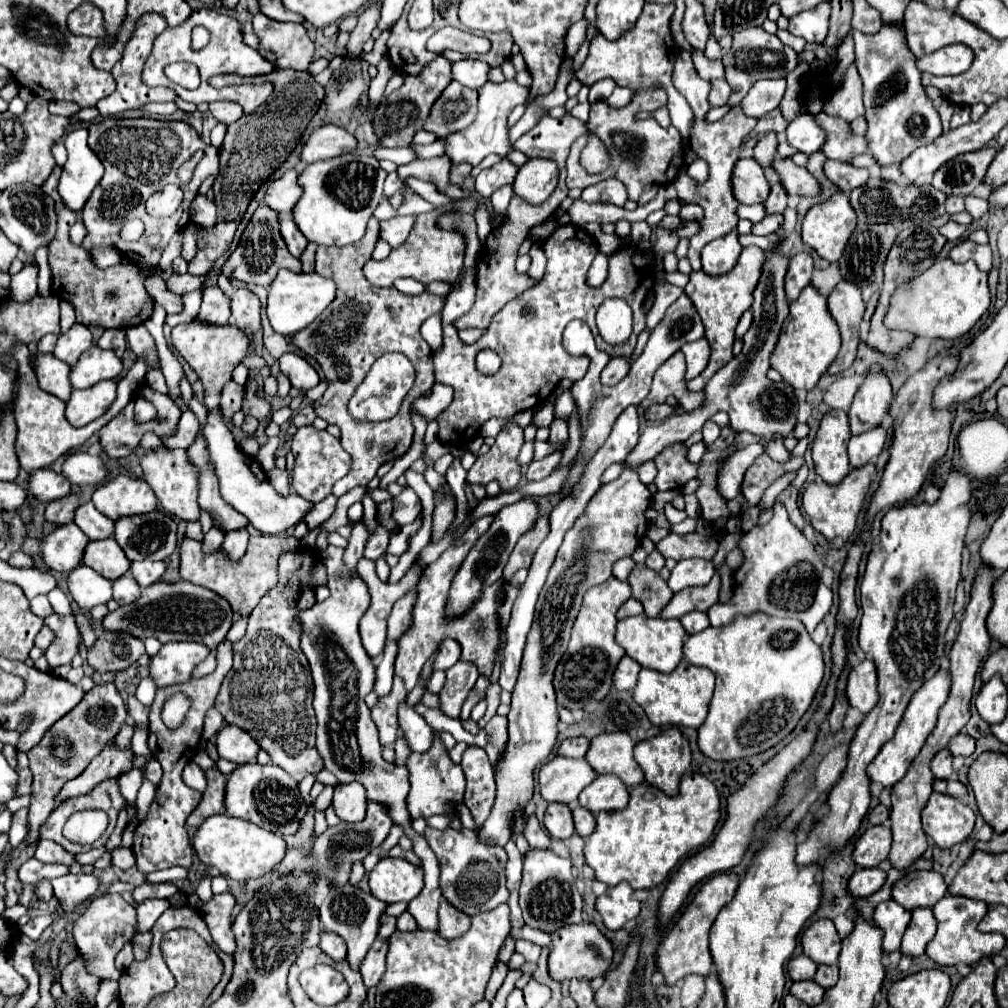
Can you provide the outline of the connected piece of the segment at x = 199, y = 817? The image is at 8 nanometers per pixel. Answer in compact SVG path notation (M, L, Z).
M211 767L205 771L205 777L207 777L207 789L203 791L199 807L195 807L195 811L187 819L191 827L199 827L199 823L203 823L211 815L225 813L225 805L223 805L225 777L223 773L217 767Z

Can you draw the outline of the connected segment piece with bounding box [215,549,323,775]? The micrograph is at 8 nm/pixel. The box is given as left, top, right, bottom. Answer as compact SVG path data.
M309 549L287 551L279 557L279 583L263 595L259 605L249 615L247 633L241 641L233 643L233 669L221 683L221 691L215 699L215 709L223 715L229 725L237 725L245 729L259 743L263 751L269 753L271 763L281 767L291 775L291 771L321 771L323 761L315 749L315 711L313 711L313 679L309 671L309 661L301 651L301 623L297 613L301 609L313 607L315 587L311 585L311 575L317 565L317 557L309 553Z

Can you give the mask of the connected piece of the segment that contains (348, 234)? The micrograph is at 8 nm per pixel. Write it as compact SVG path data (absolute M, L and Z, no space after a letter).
M347 153L347 155L339 155L335 159L325 159L319 163L311 163L303 169L303 173L299 175L297 183L303 189L303 195L299 199L299 203L293 207L293 221L299 227L299 231L305 235L307 241L317 243L317 245L349 245L349 243L357 243L363 235L365 235L365 225L371 219L371 213L375 211L375 207L379 205L381 197L383 197L383 181L385 181L387 173L379 167L379 161L371 155L365 153Z

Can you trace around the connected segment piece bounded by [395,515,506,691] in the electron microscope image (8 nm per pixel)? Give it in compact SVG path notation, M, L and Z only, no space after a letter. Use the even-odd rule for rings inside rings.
M485 515L481 519L477 519L465 533L463 537L451 545L435 563L427 565L421 573L421 579L417 583L417 601L415 607L411 611L411 631L407 631L407 635L403 635L397 651L397 661L395 661L395 675L399 675L405 683L405 689L413 689L415 681L419 679L419 673L425 665L425 661L431 657L431 653L437 649L439 641L445 638L454 638L461 645L461 660L473 663L479 674L485 675L488 679L491 676L495 657L498 657L499 649L503 649L506 645L506 631L499 627L498 622L498 594L502 590L503 578L496 581L483 591L483 595L477 605L473 606L471 611L465 613L455 619L449 619L445 613L445 599L449 593L449 585L451 579L455 577L461 561L465 559L465 555L469 553L469 549L473 547L473 543L479 539L479 535L483 535L489 525L491 525L493 517Z

